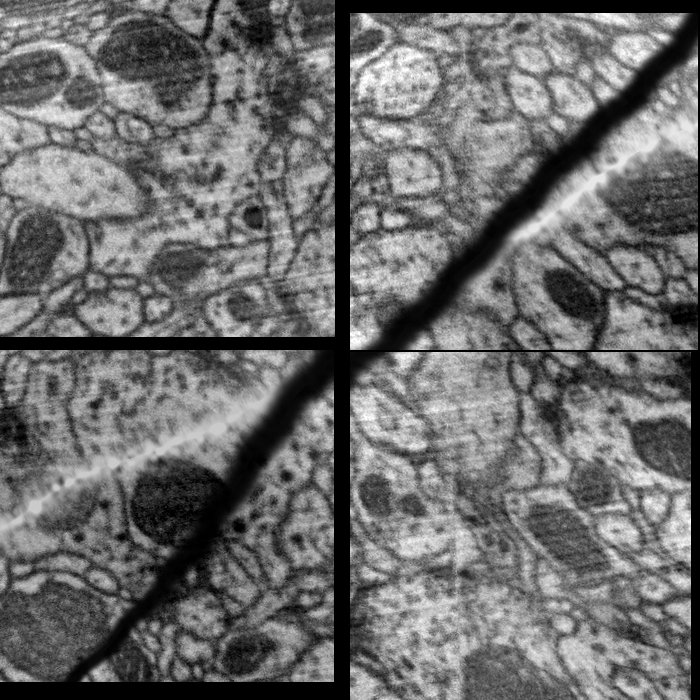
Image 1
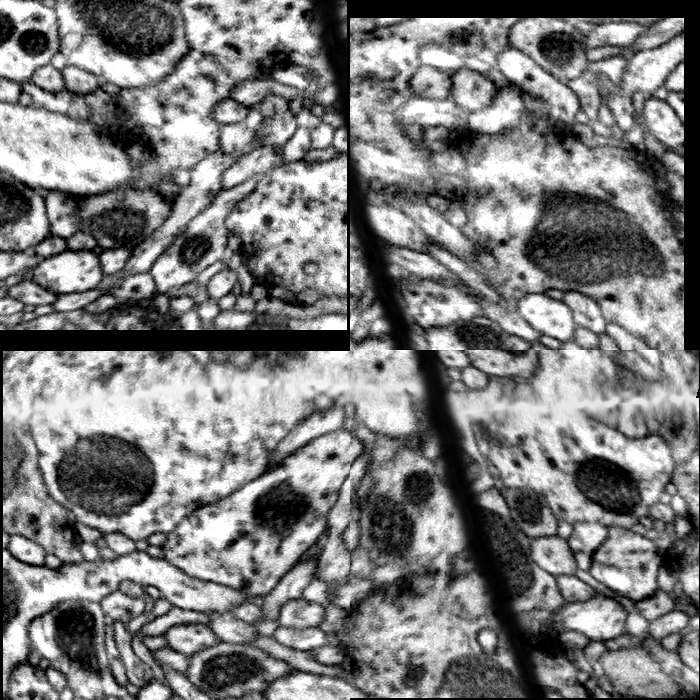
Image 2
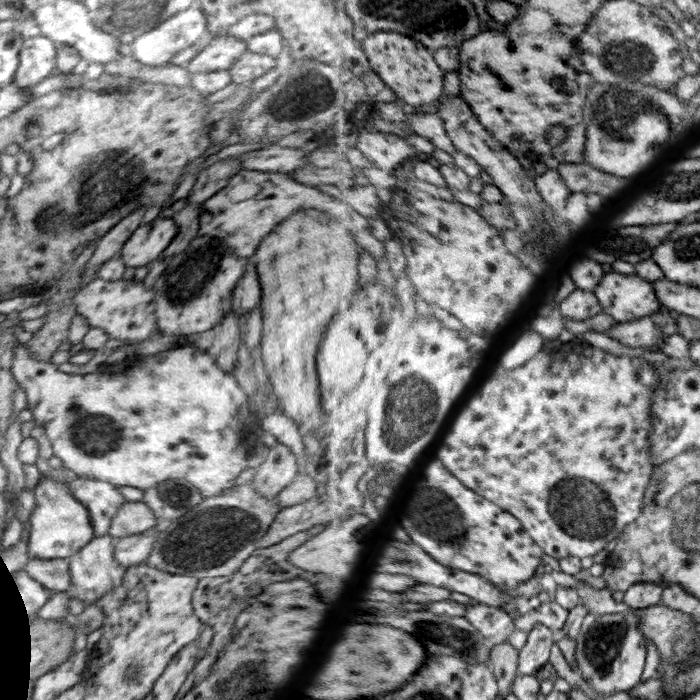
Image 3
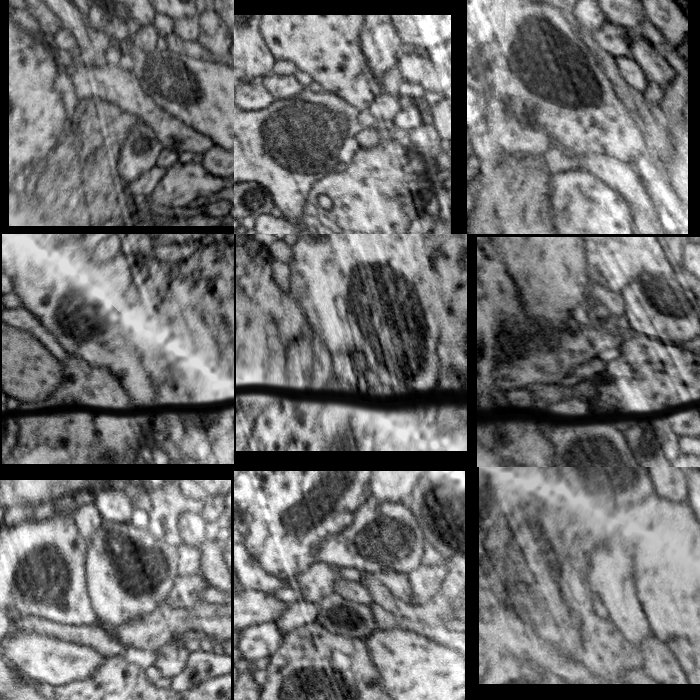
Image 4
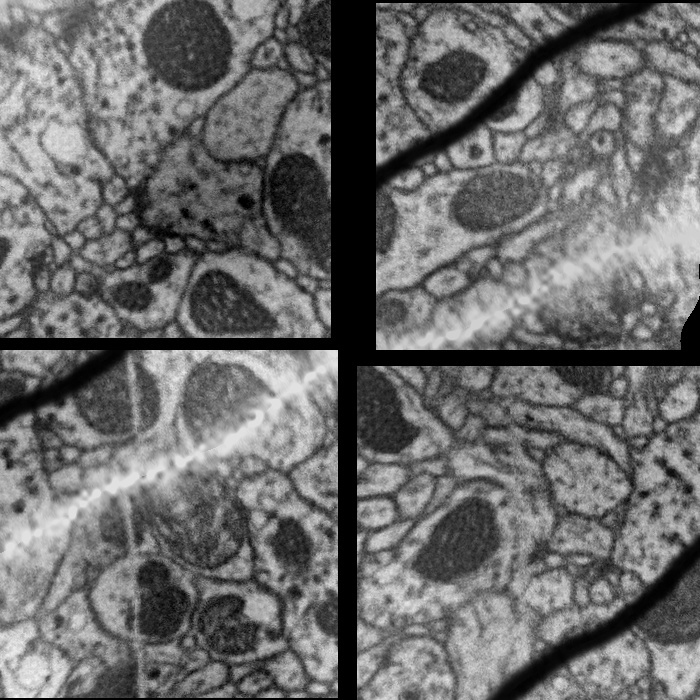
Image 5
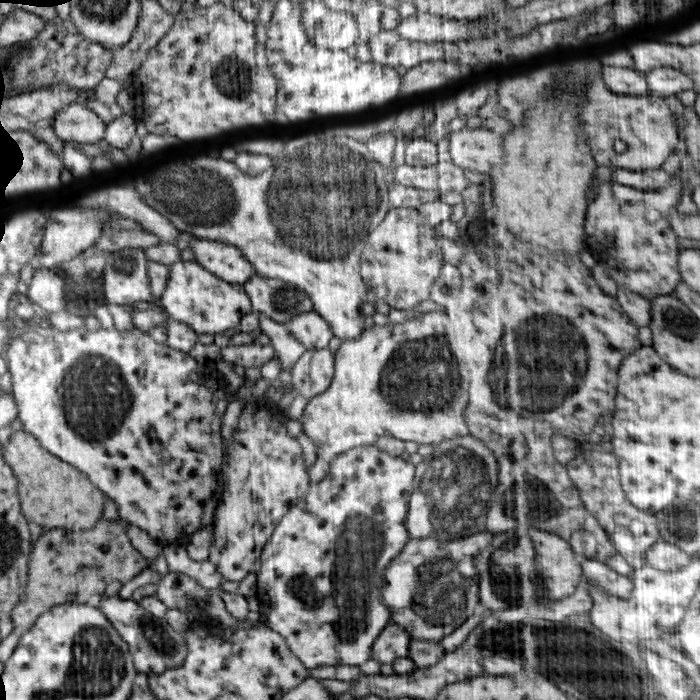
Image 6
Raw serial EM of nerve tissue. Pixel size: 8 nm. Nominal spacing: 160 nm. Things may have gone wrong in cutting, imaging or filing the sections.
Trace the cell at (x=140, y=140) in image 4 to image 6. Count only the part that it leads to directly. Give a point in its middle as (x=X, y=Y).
(x=125, y=279)

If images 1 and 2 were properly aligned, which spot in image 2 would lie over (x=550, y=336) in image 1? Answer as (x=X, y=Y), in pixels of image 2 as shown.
(x=465, y=355)

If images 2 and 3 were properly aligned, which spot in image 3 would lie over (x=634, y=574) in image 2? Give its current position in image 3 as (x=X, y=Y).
(x=58, y=525)

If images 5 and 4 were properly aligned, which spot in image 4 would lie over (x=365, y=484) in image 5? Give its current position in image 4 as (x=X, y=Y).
(x=650, y=17)

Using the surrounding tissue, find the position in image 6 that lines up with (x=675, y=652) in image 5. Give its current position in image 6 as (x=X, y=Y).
(x=328, y=268)

